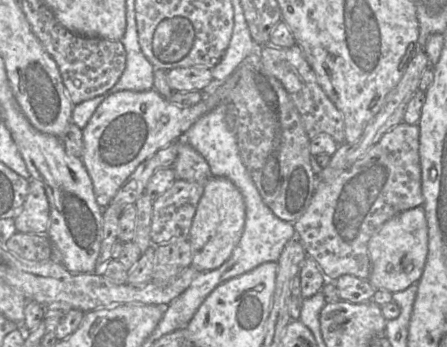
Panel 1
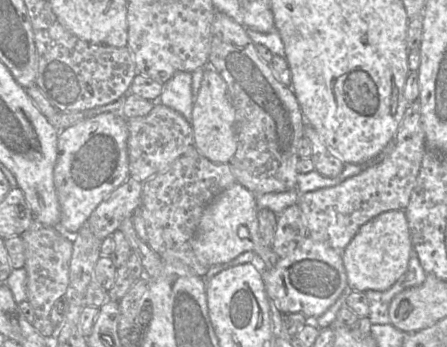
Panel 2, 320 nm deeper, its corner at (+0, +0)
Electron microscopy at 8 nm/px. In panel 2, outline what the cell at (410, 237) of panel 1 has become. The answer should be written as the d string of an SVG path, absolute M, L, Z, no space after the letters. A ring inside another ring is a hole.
M390 210L379 214L362 225L342 251L348 288L361 292L388 290L407 270L412 251L404 210Z

